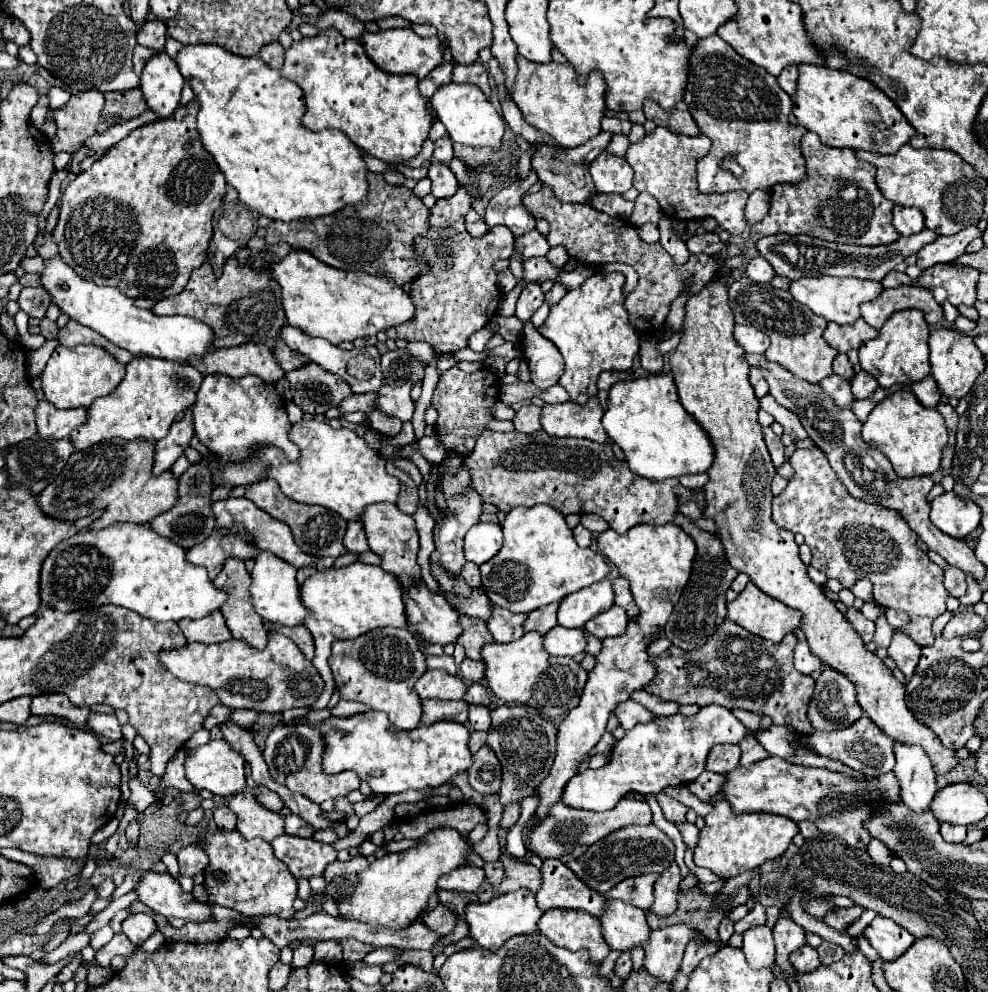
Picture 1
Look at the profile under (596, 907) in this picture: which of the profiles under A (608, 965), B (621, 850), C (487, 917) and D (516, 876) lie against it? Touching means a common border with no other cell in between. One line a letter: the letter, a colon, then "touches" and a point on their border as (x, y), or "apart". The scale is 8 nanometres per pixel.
A: apart
B: touches (583, 881)
C: touches (537, 903)
D: touches (540, 881)

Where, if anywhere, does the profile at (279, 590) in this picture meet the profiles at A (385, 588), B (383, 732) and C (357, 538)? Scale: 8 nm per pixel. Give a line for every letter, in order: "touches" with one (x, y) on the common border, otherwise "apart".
A: touches (304, 605)
B: apart
C: apart

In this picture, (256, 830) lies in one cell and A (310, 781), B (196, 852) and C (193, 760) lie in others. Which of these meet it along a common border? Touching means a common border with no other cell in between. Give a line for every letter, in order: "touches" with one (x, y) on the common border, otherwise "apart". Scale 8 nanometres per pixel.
A: apart
B: apart
C: touches (235, 793)

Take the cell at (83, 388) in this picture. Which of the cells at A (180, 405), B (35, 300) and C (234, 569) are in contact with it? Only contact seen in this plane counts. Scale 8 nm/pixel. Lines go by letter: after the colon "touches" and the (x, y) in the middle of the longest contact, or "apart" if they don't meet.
A: touches (111, 391)
B: apart
C: apart

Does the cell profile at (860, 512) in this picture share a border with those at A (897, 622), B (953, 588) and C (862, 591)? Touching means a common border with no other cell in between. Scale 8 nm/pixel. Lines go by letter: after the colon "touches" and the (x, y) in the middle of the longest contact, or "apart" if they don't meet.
A: touches (902, 611)
B: touches (944, 585)
C: touches (870, 583)

